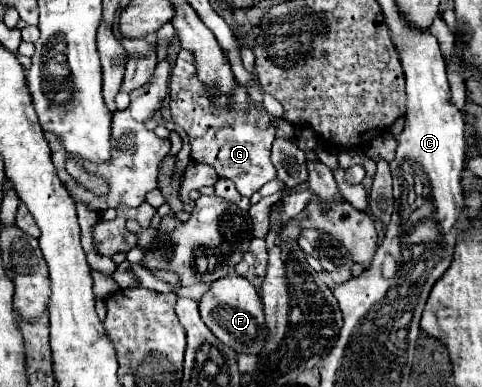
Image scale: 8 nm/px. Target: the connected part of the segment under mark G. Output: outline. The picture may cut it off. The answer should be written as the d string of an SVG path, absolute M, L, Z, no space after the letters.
M181 49L169 77L169 99L171 99L169 109L175 125L181 127L189 137L193 161L211 165L219 177L231 179L237 191L245 197L251 197L267 181L277 177L275 167L269 159L271 143L275 139L273 117L269 117L267 113L263 113L263 109L253 105L243 85L235 87L235 93L231 95L233 103L229 111L227 107L219 109L211 101L211 95L203 87L201 79L197 77L193 53Z

